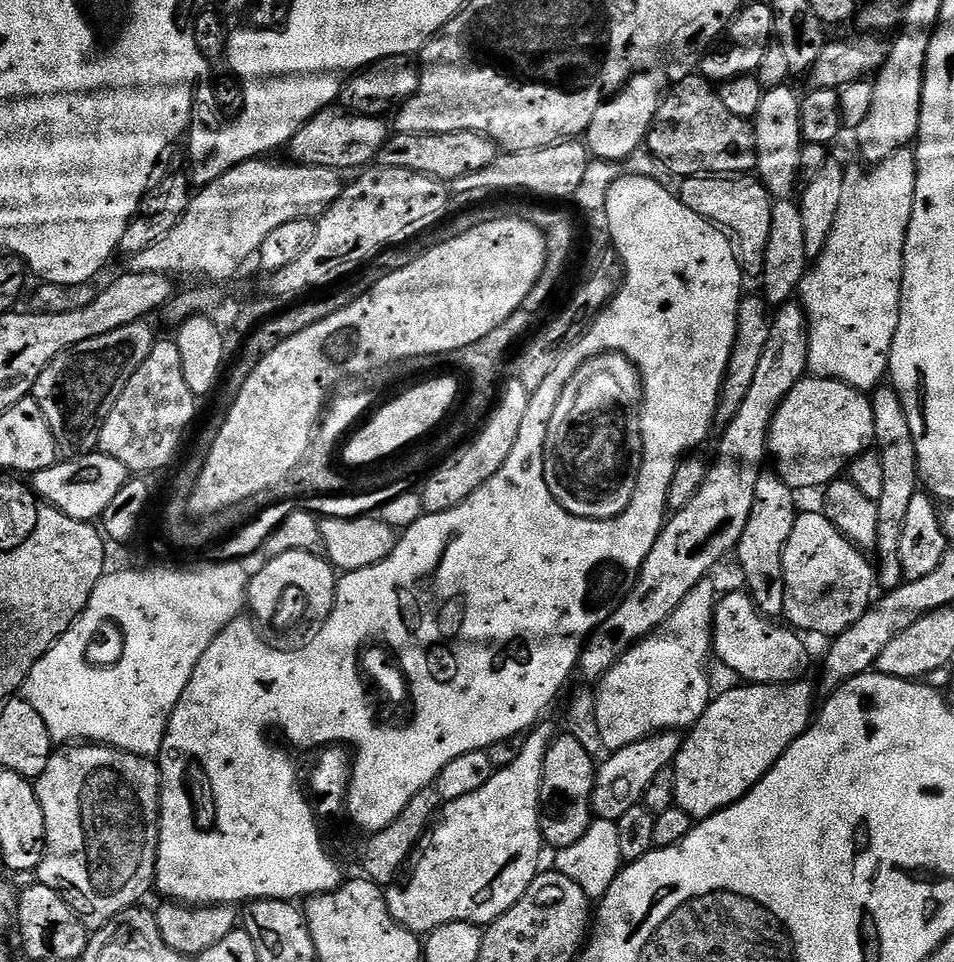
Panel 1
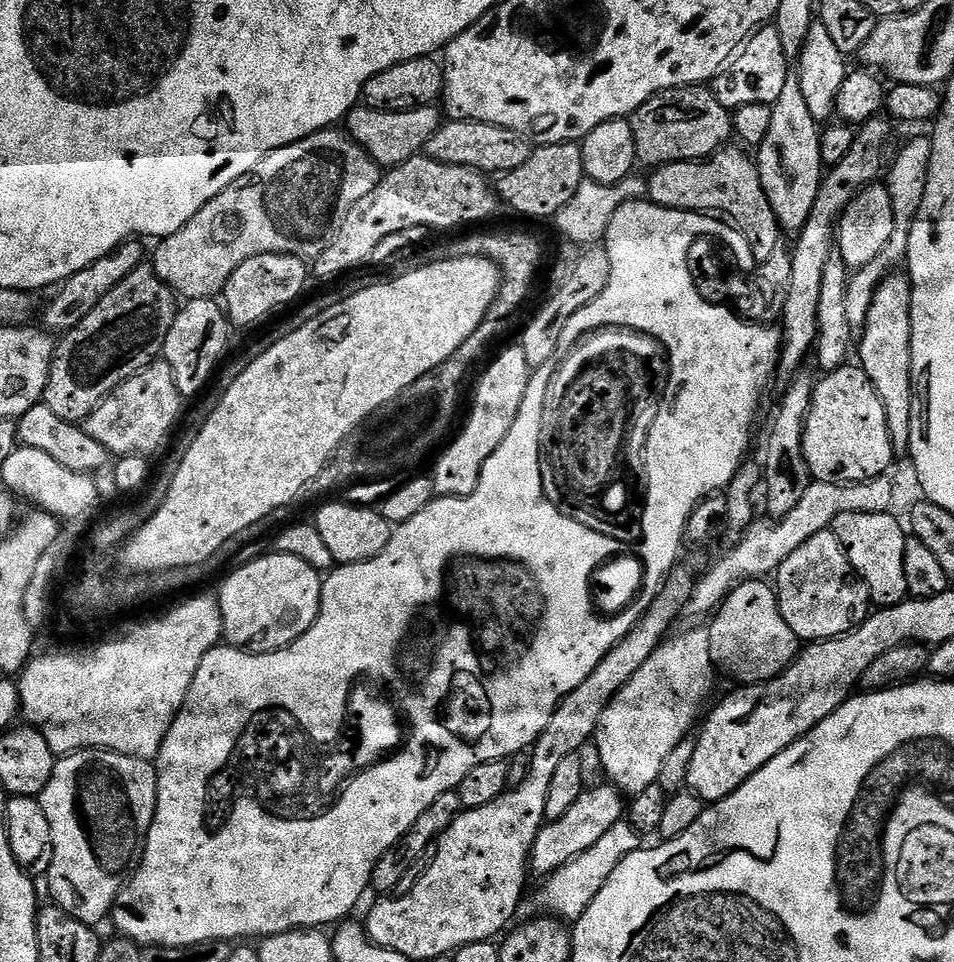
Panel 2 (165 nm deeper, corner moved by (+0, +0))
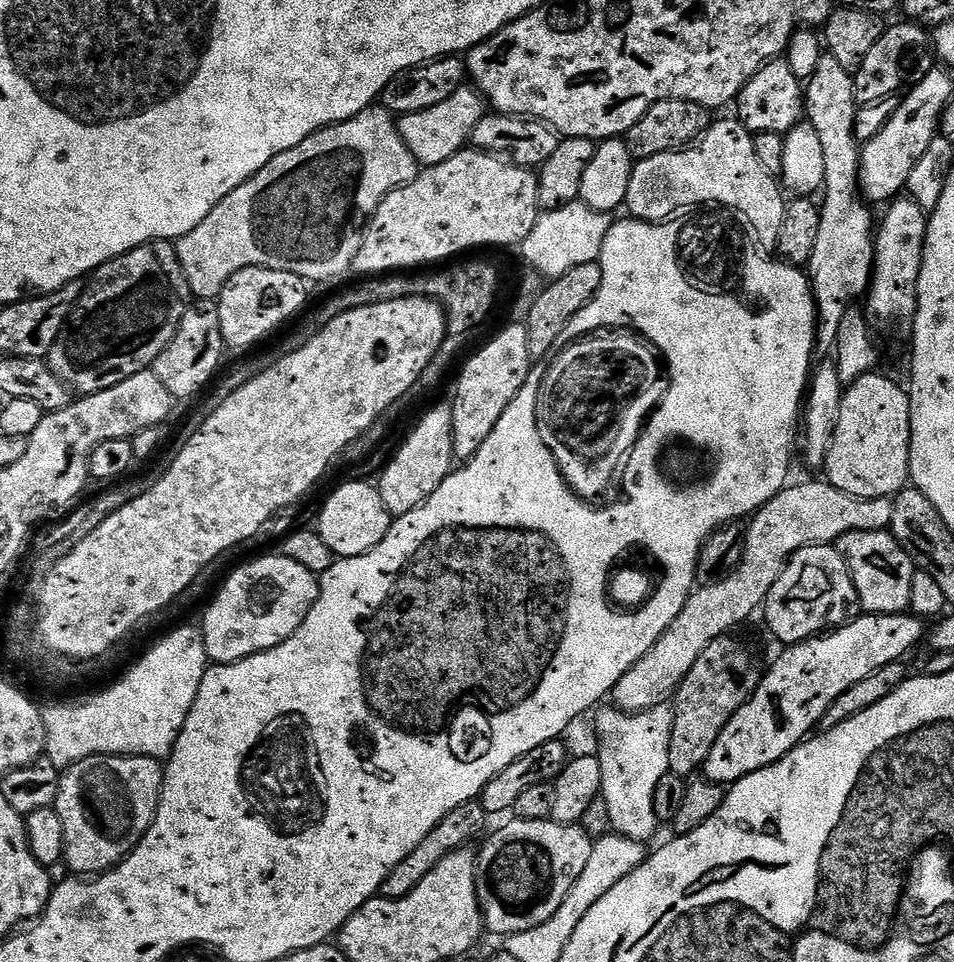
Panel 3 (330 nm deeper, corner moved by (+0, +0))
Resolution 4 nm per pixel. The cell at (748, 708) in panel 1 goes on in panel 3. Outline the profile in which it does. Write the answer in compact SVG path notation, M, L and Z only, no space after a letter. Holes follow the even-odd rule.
M860 614L839 625L835 630L825 631L811 640L803 640L801 644L793 644L783 649L784 653L772 664L772 669L765 671L760 678L760 685L754 694L726 722L726 730L718 734L718 742L714 742L714 750L710 750L710 758L706 758L702 772L716 784L731 786L742 778L778 762L790 750L809 739L810 733L819 725L821 718L830 710L830 706L850 686L862 682L874 670L882 670L882 666L903 661L904 655L926 636L926 624L920 617L911 614L898 616L873 616Z

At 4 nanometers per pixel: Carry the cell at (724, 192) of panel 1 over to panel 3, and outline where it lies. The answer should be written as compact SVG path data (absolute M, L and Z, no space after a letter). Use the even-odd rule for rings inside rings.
M731 119L709 123L695 144L678 152L663 152L635 161L630 190L626 190L624 199L627 215L647 224L663 224L676 218L679 212L715 206L738 218L749 237L765 253L775 253L786 196L777 177L766 174L766 169L758 163L753 133L739 119Z

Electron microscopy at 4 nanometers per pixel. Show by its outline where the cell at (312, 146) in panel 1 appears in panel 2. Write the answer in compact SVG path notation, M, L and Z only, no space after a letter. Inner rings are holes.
M357 106L346 117L347 136L352 139L381 169L397 168L410 158L421 155L427 149L430 138L439 130L442 123L442 112L436 106L422 106L418 110L374 110L367 106Z

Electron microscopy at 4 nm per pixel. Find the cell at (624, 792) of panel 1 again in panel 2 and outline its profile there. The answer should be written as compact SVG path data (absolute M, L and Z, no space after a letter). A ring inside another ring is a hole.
M605 786L587 789L580 795L578 802L574 802L574 806L570 806L570 810L562 814L562 818L545 823L540 829L538 838L532 847L531 871L535 875L537 872L540 878L551 876L559 868L566 866L566 862L590 850L590 846L594 846L594 842L598 842L598 838L602 838L602 834L606 834L610 826L621 823L625 816L626 800L619 788Z

